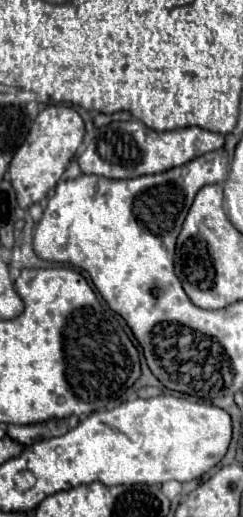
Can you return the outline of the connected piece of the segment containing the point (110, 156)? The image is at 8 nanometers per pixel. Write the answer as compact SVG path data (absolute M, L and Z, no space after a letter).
M127 120L127 122L111 122L109 126L103 126L97 130L97 136L89 142L89 146L79 154L79 166L83 174L99 174L107 178L137 178L143 174L157 174L171 170L175 166L187 164L189 160L223 148L225 136L215 134L203 128L181 128L163 132L157 136L159 140L153 140L153 144L147 144L147 128L139 122Z

